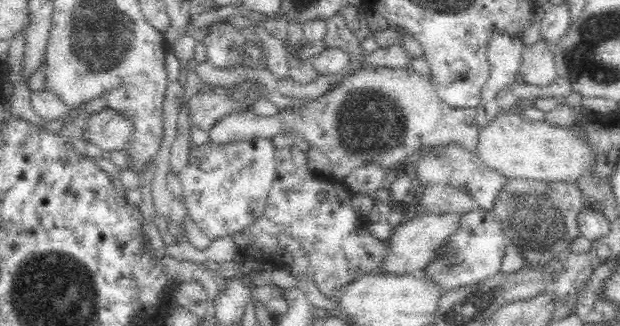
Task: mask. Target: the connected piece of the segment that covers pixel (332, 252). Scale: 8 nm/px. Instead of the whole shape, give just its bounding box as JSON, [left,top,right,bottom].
[233,143,385,296]

